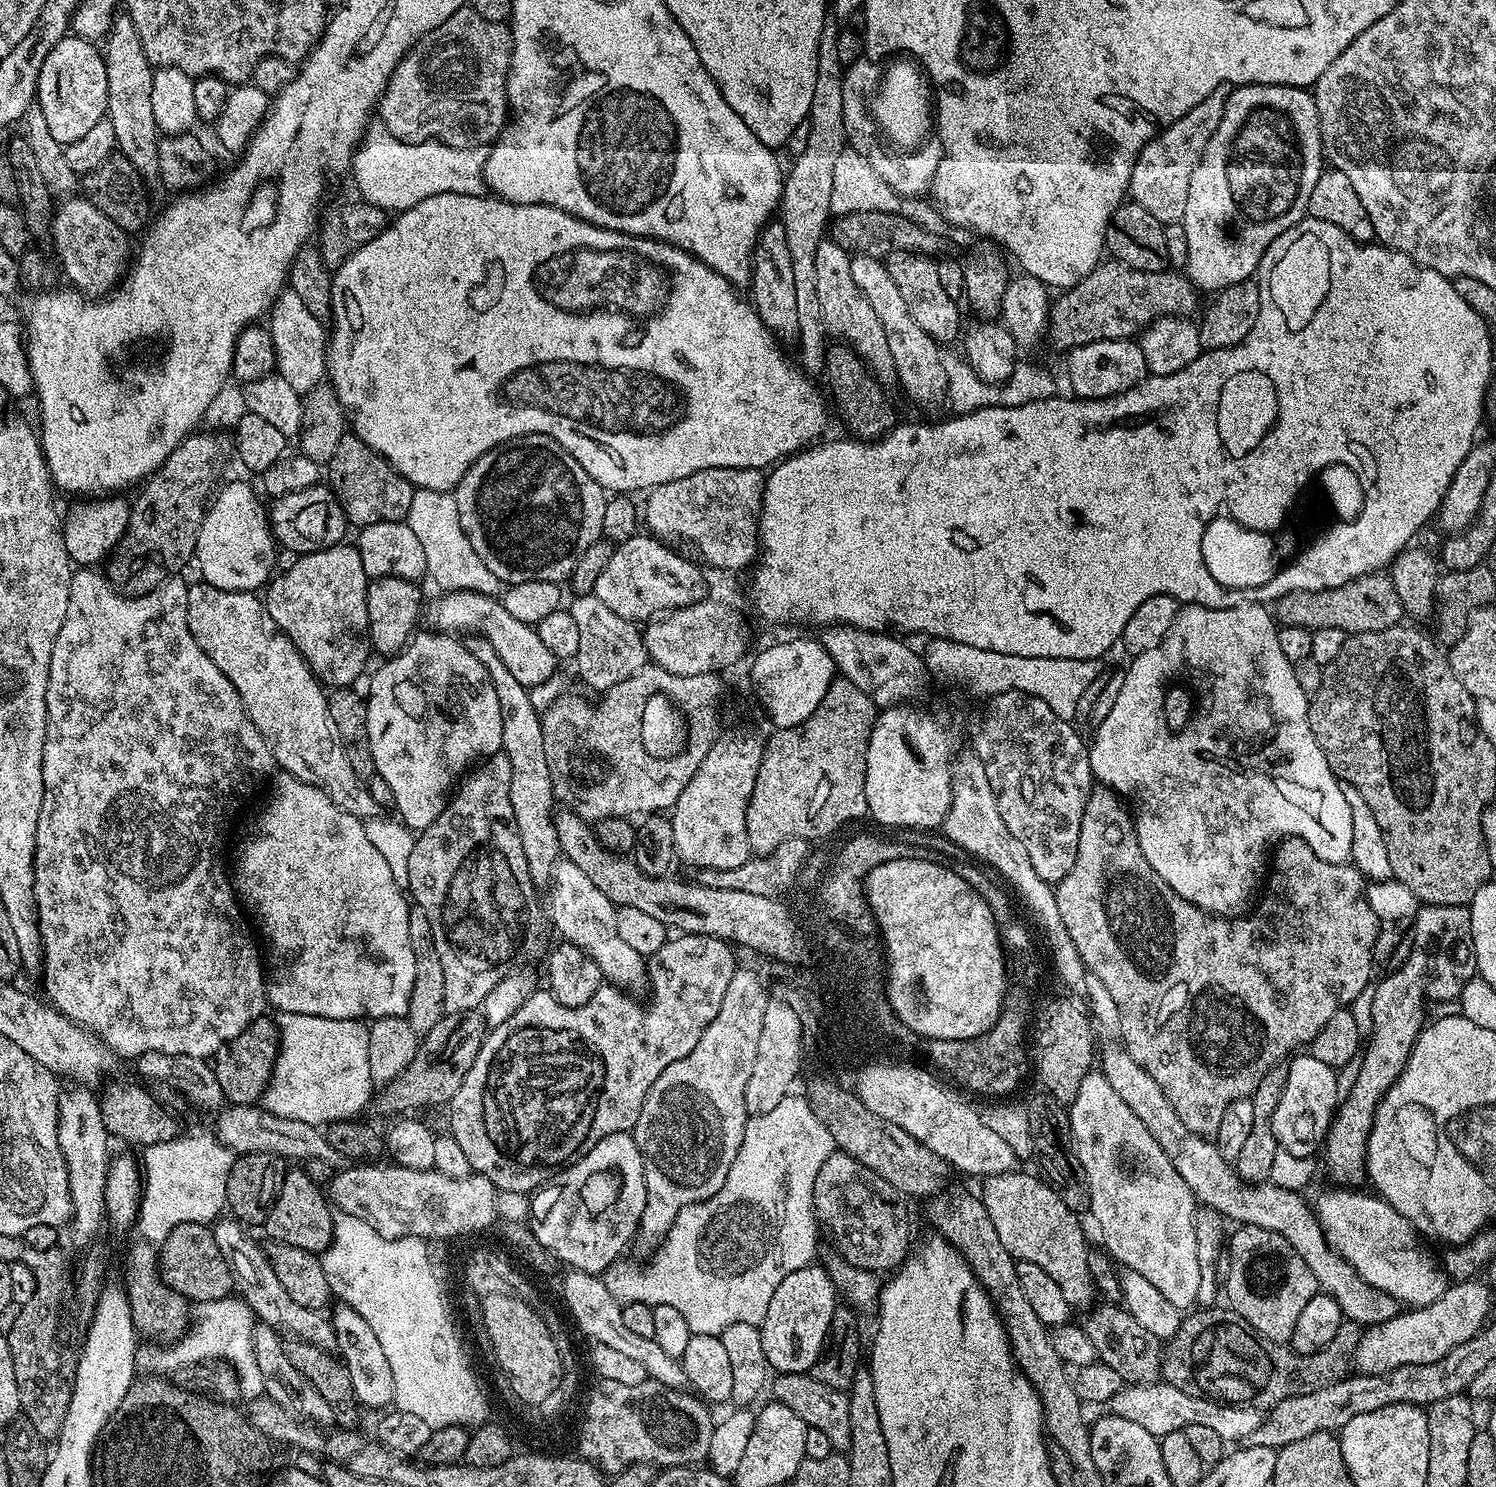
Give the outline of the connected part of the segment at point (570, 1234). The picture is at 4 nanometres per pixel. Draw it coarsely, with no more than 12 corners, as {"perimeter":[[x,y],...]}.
{"perimeter":[[626,1132],[531,1197],[530,1232],[569,1269],[607,1273],[646,1206]]}

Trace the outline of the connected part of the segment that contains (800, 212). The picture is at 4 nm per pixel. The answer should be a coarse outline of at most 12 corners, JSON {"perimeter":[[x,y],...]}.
{"perimeter":[[825,23],[806,150],[778,220],[797,293],[801,367],[824,367],[828,331],[814,255],[846,147],[837,25]]}

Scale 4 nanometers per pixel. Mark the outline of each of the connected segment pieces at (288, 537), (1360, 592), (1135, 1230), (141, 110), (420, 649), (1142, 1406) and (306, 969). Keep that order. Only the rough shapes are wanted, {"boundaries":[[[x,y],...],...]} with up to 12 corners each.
{"boundaries":[[[331,487],[277,496],[275,543],[292,554],[341,543],[350,528]],[[1369,574],[1274,601],[1283,626],[1351,634],[1397,627],[1391,579]],[[1099,1070],[1068,1109],[1108,1255],[1198,1298],[1198,1201]],[[128,15],[102,44],[119,155],[159,177],[154,68]],[[417,631],[366,691],[376,775],[431,827],[503,746],[486,666]],[[1163,1382],[1127,1385],[1110,1408],[1158,1438],[1211,1426],[1244,1442],[1261,1413],[1182,1394]],[[287,774],[230,876],[268,1004],[407,1017],[410,900]]]}

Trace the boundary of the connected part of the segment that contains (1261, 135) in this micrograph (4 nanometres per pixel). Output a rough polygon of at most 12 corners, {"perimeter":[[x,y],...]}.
{"perimeter":[[1311,91],[1228,93],[1186,194],[1186,275],[1253,279],[1325,164]]}

